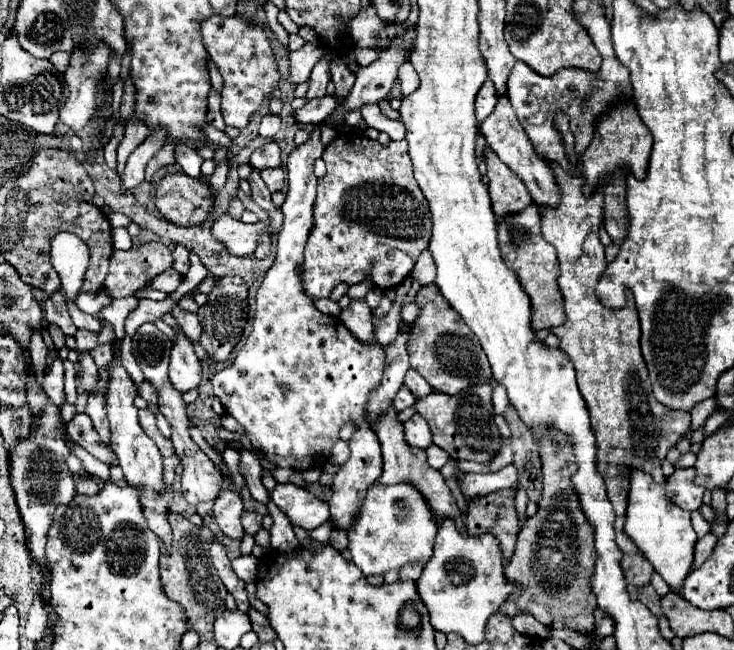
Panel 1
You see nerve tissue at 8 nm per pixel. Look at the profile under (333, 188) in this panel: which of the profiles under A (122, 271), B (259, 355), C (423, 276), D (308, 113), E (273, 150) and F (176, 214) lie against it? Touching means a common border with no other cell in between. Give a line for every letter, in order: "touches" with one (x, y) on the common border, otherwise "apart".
A: apart
B: touches (312, 224)
C: touches (416, 261)
D: apart
E: apart
F: apart

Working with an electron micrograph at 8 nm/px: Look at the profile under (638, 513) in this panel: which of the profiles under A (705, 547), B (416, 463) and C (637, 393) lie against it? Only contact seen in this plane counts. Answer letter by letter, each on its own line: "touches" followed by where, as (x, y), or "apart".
A: touches (695, 552)
B: apart
C: touches (641, 470)

